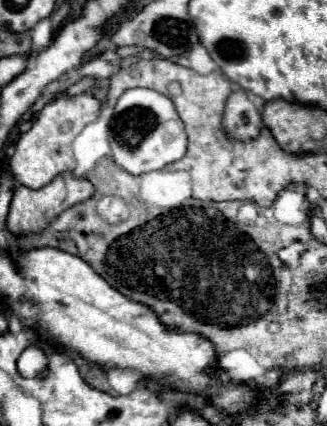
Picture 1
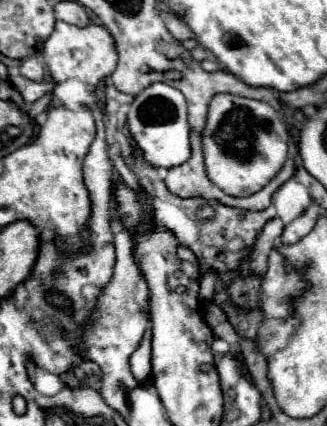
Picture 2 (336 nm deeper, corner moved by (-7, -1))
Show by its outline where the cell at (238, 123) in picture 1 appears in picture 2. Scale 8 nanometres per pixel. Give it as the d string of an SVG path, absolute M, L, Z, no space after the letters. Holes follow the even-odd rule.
M220 93L208 105L202 151L208 179L226 195L248 197L282 169L288 157L288 127L282 115L264 101Z

